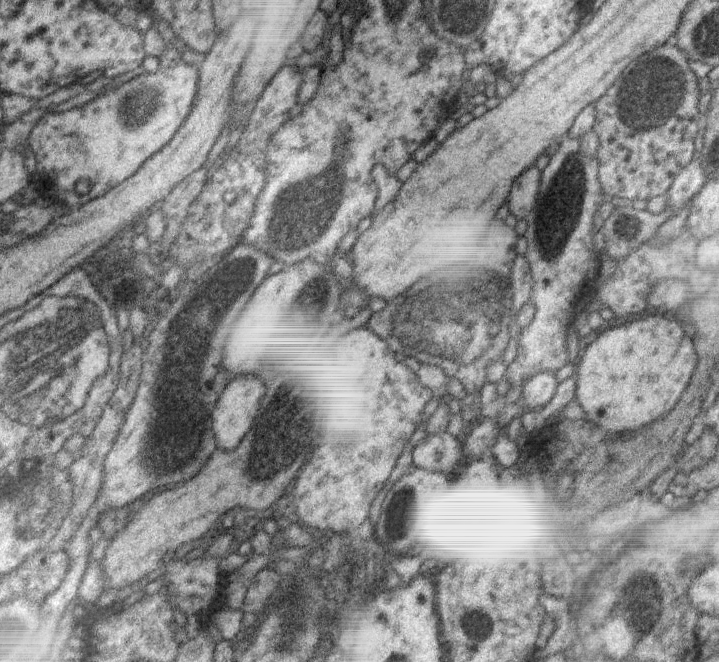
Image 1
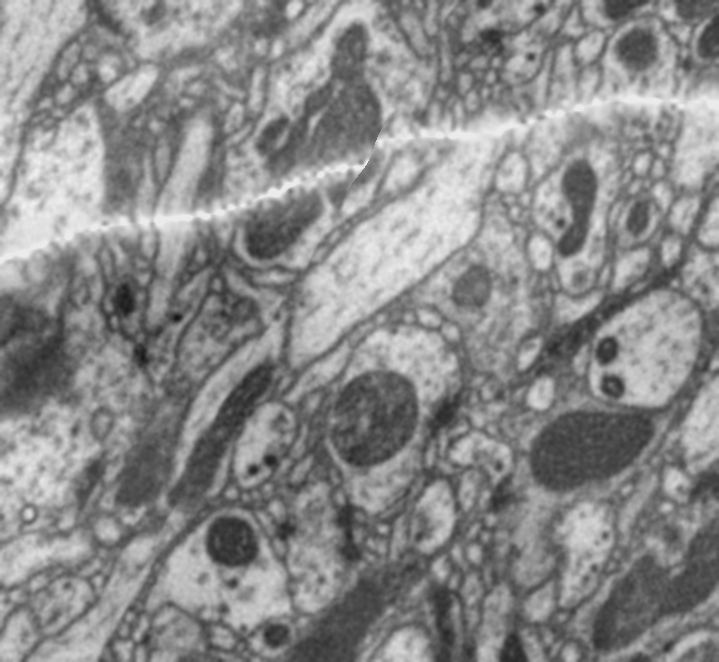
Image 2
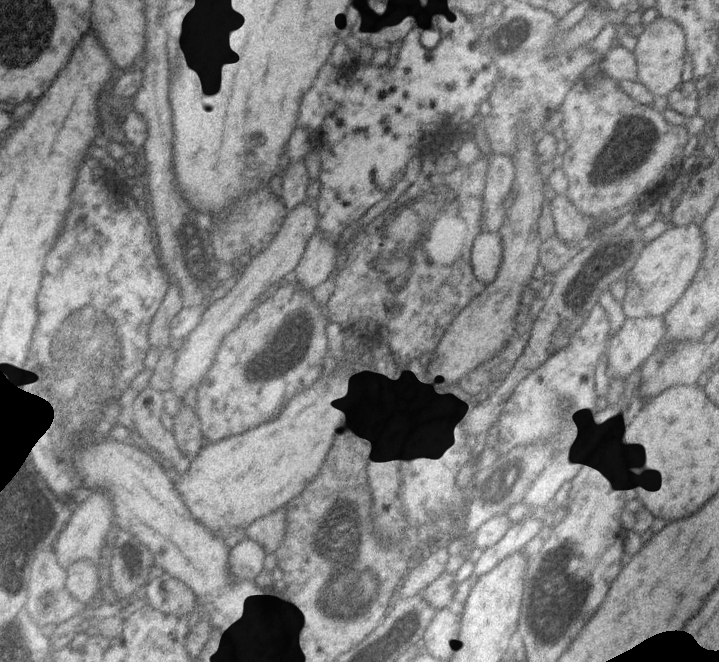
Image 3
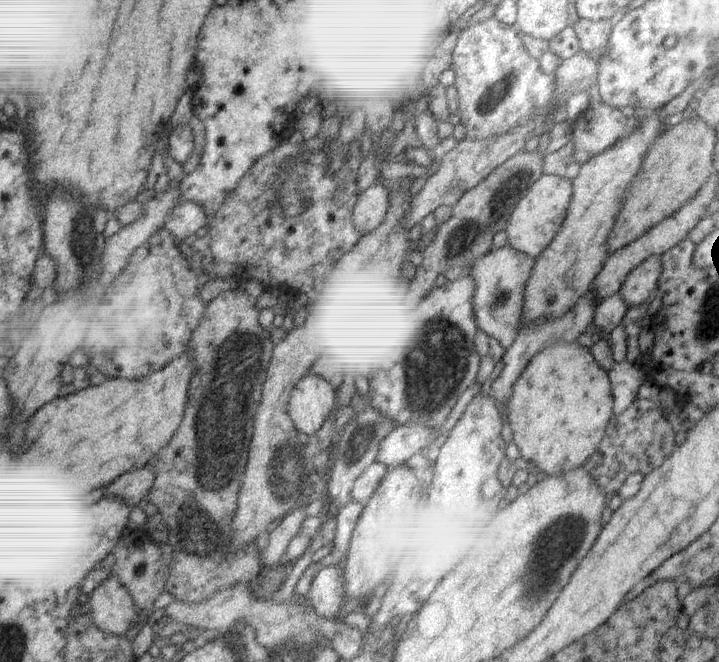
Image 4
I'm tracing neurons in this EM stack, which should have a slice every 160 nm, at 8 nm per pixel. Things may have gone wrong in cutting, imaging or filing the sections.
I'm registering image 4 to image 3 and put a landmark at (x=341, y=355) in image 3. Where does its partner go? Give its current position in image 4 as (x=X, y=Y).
(x=226, y=294)

